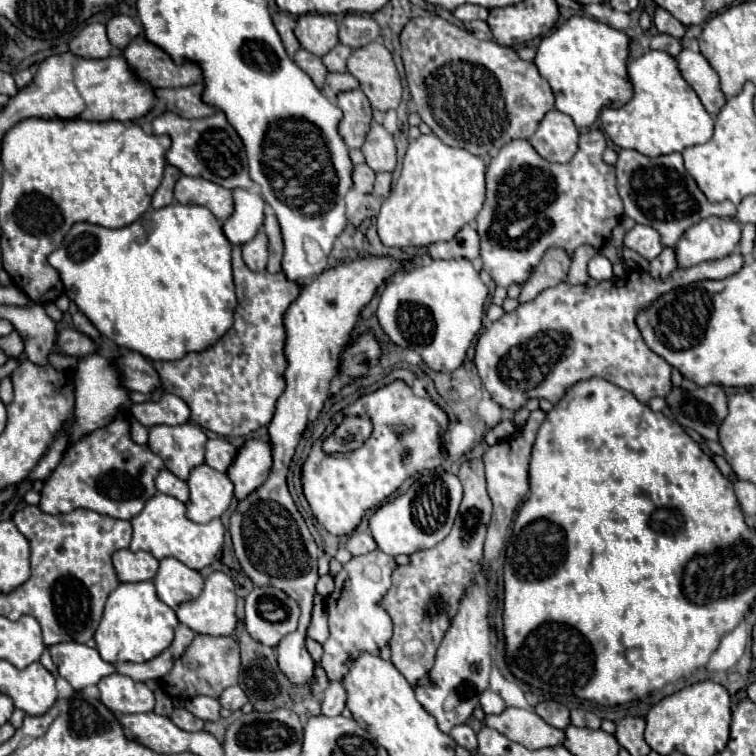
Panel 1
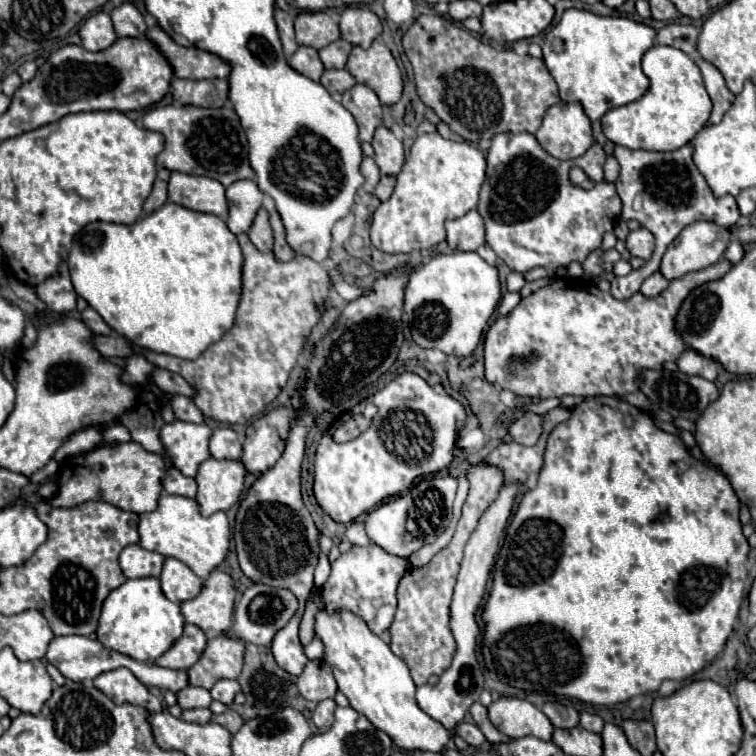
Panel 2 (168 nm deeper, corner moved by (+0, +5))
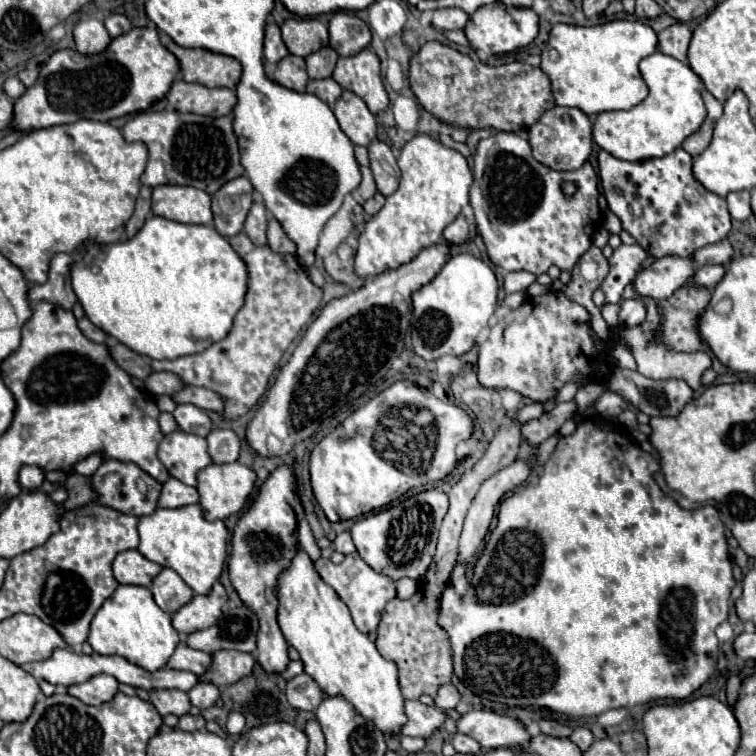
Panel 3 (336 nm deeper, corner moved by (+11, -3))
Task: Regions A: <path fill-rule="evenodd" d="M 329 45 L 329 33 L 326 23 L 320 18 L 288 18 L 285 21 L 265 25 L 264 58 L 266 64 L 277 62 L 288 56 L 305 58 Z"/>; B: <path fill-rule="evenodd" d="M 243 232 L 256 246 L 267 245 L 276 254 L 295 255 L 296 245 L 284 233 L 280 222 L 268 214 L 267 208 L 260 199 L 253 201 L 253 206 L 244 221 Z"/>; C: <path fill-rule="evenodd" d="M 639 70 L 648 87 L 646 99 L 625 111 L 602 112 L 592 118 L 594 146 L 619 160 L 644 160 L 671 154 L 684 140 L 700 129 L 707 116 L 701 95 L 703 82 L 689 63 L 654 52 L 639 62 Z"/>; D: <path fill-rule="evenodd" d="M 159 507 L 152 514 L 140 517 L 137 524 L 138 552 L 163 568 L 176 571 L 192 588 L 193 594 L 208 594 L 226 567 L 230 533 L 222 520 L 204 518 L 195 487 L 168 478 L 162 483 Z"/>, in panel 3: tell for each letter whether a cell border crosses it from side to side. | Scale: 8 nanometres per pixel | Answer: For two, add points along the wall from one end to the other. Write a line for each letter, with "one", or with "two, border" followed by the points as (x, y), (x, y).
A: two, border (280, 22), (280, 37), (289, 52)
B: two, border (268, 214), (265, 231), (267, 244)
C: one
D: two, border (198, 503), (189, 503), (173, 508), (159, 507)

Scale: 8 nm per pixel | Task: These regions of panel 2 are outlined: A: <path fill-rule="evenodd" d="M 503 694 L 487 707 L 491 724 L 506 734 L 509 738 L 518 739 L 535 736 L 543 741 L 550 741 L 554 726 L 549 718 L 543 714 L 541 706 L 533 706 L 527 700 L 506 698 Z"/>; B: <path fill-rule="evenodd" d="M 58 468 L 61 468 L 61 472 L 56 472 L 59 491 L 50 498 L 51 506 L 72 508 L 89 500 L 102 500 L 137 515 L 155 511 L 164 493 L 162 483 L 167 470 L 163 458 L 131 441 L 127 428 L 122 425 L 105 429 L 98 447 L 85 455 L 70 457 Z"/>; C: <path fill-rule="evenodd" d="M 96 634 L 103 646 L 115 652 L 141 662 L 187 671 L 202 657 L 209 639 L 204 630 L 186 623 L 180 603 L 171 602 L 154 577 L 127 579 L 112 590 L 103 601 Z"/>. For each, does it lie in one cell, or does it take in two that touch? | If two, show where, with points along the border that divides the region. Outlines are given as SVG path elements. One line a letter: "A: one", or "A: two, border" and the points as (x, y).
A: one
B: two, border (130, 441), (114, 443), (112, 445), (100, 445)
C: two, border (186, 623), (183, 626), (181, 635), (154, 662)

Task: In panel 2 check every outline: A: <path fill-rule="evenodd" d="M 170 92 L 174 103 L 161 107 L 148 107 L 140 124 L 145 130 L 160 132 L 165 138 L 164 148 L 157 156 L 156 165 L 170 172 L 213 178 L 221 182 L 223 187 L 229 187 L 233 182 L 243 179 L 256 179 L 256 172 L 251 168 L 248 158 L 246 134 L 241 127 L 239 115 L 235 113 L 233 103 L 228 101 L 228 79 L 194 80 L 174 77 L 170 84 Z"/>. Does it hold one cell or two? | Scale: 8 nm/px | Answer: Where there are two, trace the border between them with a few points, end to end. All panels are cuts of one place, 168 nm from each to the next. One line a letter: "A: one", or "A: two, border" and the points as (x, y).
A: two, border (227, 101), (220, 106), (173, 104)

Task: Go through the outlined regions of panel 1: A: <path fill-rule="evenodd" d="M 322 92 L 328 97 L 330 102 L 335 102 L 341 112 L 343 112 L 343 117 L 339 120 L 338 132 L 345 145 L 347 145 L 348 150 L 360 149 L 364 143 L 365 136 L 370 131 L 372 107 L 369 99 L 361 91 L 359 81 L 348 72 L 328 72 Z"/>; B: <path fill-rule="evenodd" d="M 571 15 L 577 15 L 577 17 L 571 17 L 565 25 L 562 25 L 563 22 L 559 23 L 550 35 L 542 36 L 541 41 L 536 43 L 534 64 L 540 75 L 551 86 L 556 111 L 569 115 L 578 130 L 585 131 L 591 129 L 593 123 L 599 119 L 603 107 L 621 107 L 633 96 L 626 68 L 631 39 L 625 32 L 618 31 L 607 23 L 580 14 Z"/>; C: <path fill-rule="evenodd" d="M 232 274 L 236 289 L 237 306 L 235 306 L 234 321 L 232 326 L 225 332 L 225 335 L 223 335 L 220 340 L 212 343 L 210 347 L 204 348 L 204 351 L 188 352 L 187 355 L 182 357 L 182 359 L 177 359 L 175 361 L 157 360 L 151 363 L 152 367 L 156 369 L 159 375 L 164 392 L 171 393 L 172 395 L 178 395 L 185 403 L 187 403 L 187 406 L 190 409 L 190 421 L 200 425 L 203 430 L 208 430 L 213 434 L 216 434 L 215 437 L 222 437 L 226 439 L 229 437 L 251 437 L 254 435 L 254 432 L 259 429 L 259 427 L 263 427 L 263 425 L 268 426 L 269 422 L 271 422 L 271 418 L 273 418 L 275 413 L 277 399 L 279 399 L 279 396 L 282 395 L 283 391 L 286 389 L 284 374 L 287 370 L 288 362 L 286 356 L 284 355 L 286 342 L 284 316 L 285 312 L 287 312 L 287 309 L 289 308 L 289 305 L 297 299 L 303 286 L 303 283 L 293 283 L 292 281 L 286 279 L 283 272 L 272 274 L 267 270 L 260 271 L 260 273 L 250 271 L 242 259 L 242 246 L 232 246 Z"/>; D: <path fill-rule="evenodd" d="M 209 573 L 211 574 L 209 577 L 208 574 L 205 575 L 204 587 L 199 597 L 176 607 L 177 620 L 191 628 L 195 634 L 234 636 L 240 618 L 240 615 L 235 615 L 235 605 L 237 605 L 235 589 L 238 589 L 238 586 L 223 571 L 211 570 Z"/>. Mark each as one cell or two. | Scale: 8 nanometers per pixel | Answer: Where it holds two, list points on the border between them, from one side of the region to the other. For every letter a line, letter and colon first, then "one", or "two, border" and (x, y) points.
A: two, border (360, 88), (341, 91), (335, 97), (335, 101)
B: one
C: one
D: one

